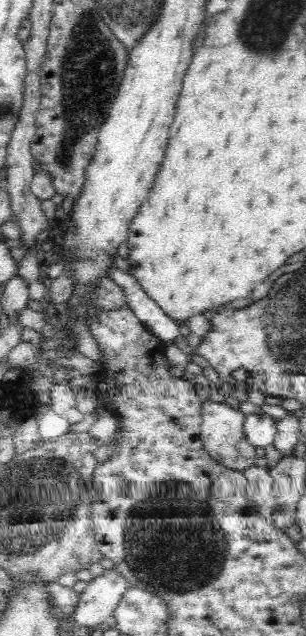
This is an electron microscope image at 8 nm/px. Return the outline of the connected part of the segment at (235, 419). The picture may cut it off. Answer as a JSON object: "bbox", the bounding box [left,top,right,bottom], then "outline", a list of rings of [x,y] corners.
{"bbox":[200,399,256,472],"outline":[[[205,399],[202,405],[200,433],[203,449],[205,452],[223,465],[226,469],[242,472],[249,467],[255,466],[256,447],[251,445],[244,434],[245,414],[240,410],[229,406],[224,401],[217,403]]]}

